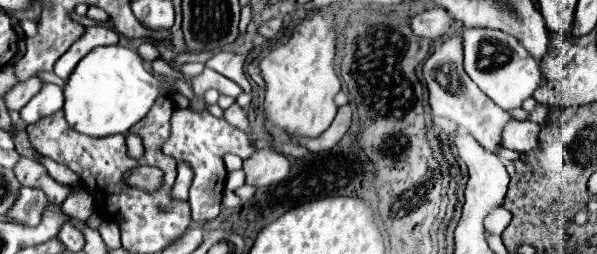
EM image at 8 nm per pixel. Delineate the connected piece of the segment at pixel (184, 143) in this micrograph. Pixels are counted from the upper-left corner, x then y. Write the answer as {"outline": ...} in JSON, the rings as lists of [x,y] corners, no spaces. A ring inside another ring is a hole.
{"outline":[[[176,110],[172,116],[172,136],[168,144],[162,148],[164,154],[174,156],[178,162],[184,160],[194,170],[194,180],[190,186],[190,206],[192,206],[192,218],[196,222],[208,222],[214,220],[222,210],[222,192],[226,184],[226,166],[222,156],[226,152],[238,154],[240,158],[252,156],[252,148],[248,144],[248,138],[238,128],[230,126],[226,120],[214,118],[210,112],[192,112],[192,110]]]}

